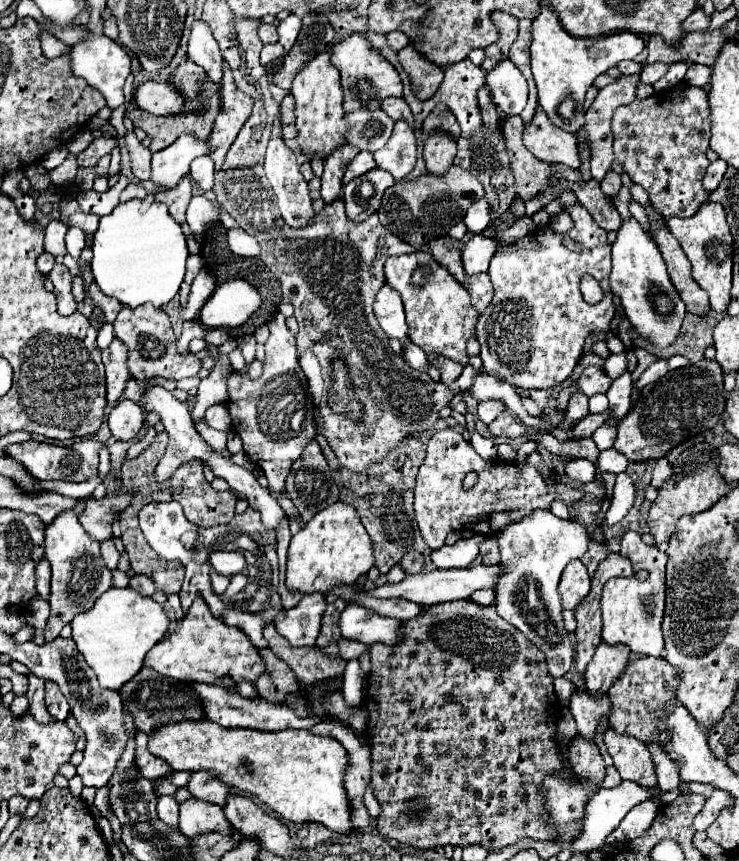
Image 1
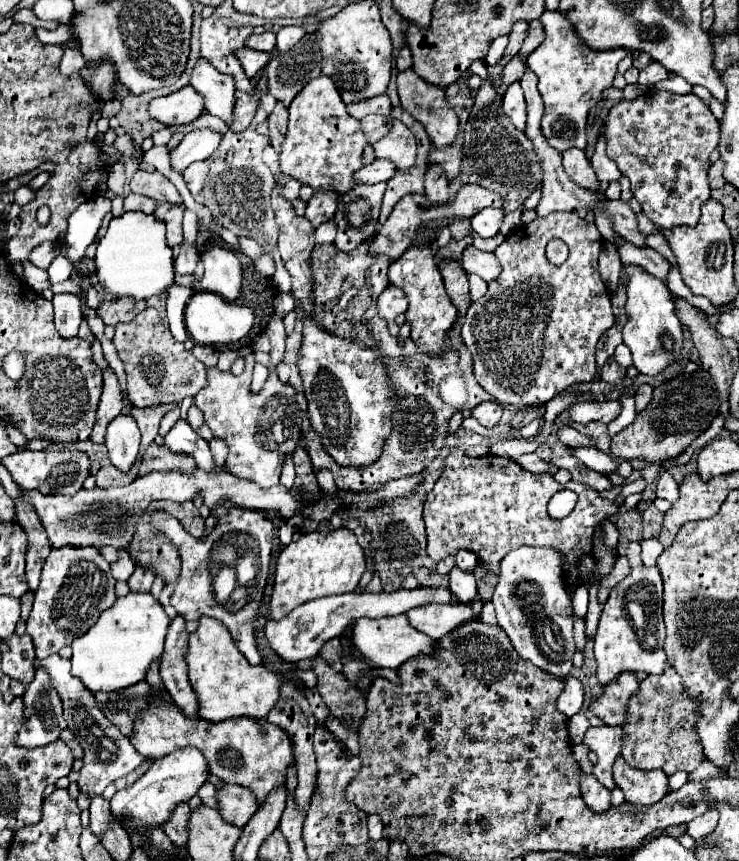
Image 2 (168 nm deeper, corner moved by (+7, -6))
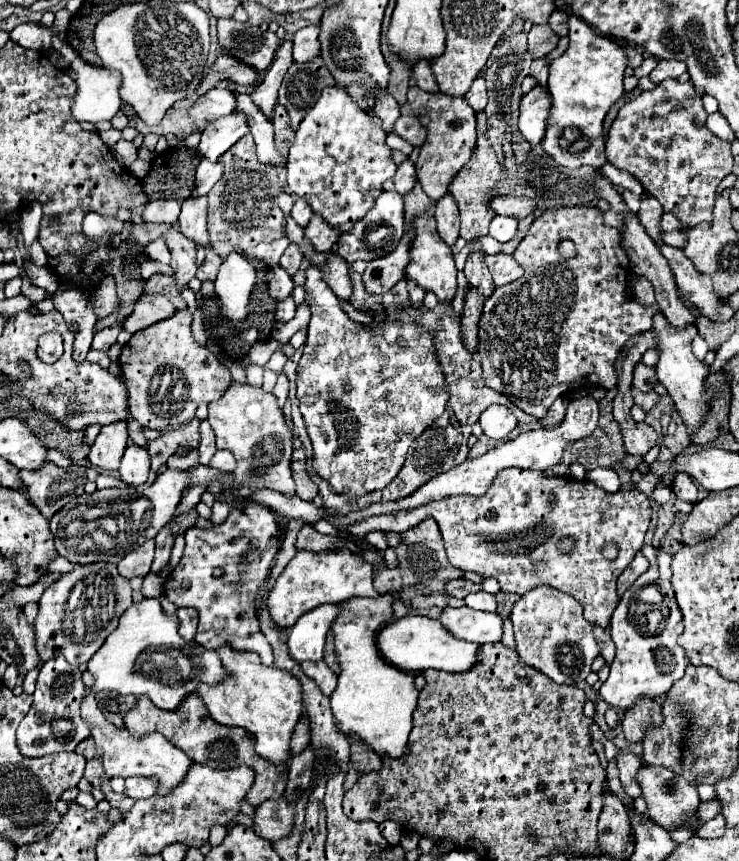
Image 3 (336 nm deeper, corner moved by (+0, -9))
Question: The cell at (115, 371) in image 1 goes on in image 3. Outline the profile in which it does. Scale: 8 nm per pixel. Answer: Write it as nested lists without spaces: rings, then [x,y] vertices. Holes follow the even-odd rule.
[[[120,420],[114,424],[102,426],[96,442],[90,446],[88,460],[94,466],[100,466],[104,470],[118,470],[126,444],[128,444],[126,422]]]

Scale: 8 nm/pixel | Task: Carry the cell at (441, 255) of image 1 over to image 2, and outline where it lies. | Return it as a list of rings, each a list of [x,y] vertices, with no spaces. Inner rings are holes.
[[[443,261],[439,265],[439,269],[441,269],[443,281],[445,281],[447,295],[449,295],[451,303],[457,307],[457,313],[463,317],[467,313],[467,307],[471,305],[467,273],[463,271],[463,267],[457,261]]]

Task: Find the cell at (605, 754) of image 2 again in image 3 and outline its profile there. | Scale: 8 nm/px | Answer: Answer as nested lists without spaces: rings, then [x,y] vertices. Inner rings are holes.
[[[622,750],[622,752],[616,754],[616,764],[618,764],[618,770],[620,770],[620,782],[622,782],[624,792],[630,798],[638,798],[640,796],[640,786],[636,786],[634,774],[638,772],[638,766],[642,766],[642,760],[636,754]]]

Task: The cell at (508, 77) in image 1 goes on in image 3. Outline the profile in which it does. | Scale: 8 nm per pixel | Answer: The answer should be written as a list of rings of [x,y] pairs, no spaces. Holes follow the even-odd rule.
[[[534,86],[528,94],[522,96],[518,128],[530,144],[538,144],[544,138],[548,108],[550,108],[550,96],[546,90],[538,90]]]

